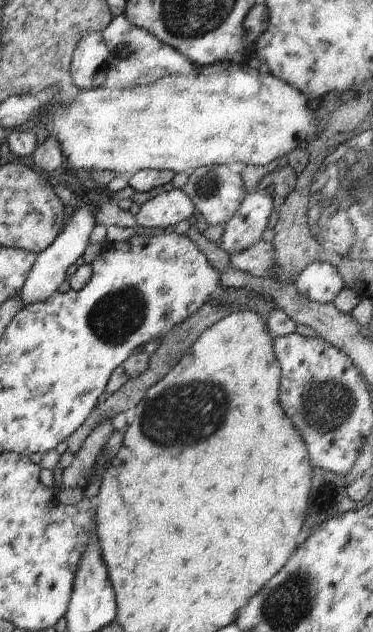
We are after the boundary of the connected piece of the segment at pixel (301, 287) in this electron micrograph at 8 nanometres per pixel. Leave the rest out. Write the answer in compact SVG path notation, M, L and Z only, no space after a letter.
M327 262L310 263L293 284L303 297L319 304L333 303L334 297L344 288L339 270Z

